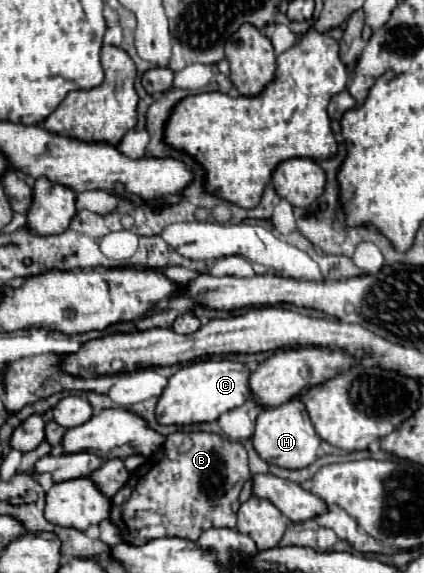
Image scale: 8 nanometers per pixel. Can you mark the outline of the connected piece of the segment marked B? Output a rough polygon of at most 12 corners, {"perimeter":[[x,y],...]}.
{"perimeter":[[176,431],[112,497],[122,541],[234,529],[240,441]]}

